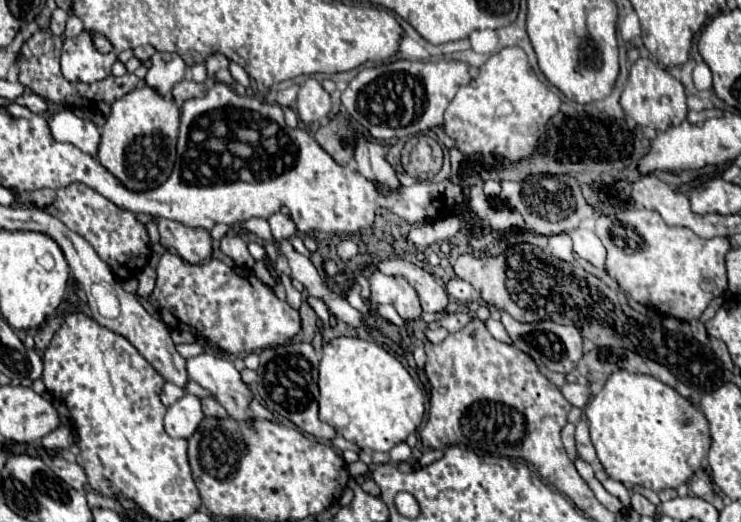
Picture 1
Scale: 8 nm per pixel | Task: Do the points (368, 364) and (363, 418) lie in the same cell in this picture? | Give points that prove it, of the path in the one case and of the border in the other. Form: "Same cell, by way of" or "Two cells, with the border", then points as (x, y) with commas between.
Same cell, by way of (372, 391)

